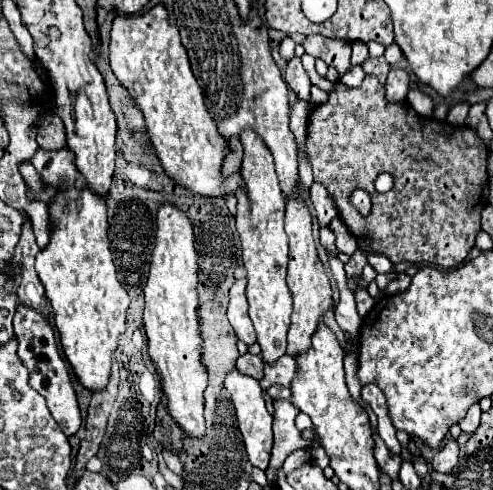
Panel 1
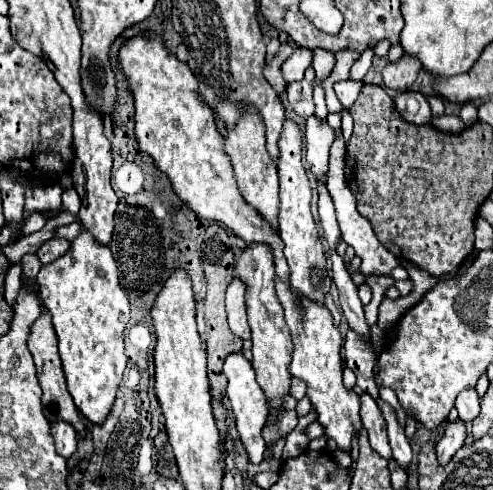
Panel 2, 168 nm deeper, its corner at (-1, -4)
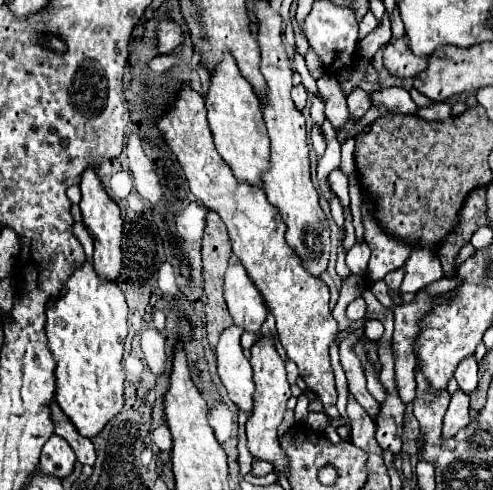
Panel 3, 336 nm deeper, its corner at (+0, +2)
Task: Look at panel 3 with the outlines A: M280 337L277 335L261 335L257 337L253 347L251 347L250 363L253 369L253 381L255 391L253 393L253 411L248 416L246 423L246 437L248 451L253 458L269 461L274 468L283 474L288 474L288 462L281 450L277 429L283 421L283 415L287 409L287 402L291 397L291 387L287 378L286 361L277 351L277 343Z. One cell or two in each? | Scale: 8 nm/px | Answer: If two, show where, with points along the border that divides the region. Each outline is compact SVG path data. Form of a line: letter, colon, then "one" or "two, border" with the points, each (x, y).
A: one

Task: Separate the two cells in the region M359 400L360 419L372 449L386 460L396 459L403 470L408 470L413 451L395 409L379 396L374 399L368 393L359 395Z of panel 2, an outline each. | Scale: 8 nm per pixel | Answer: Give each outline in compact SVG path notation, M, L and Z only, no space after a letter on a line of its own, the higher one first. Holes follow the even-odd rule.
M368 393L359 395L360 400L360 419L363 428L369 436L369 443L386 460L393 458L392 450L388 442L387 426L376 400Z
M379 396L375 400L386 422L388 442L392 450L393 459L396 459L403 470L408 470L411 459L413 459L413 451L410 448L409 439L405 435L405 428L398 422L396 411L390 404L383 401Z

